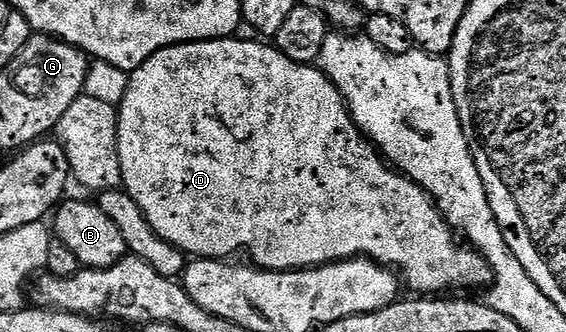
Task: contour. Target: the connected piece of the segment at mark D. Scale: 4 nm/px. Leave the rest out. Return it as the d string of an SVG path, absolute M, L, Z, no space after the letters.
M239 36L230 38L212 38L209 42L183 42L179 46L167 46L163 50L158 50L153 56L149 56L149 60L145 60L145 64L141 64L135 70L130 71L128 87L125 91L126 101L118 105L119 112L119 154L121 170L123 172L122 189L127 191L127 195L141 208L141 212L147 218L147 222L155 229L157 233L163 237L169 244L173 244L178 250L183 251L184 255L194 256L195 258L218 258L220 260L230 259L235 256L238 250L247 249L251 253L250 261L254 265L265 270L305 270L312 266L323 266L326 262L342 262L345 258L357 258L366 256L372 258L374 262L382 262L388 268L394 268L401 272L402 281L411 290L416 290L414 293L419 296L439 296L444 292L463 292L466 286L483 286L486 287L492 281L493 275L491 266L485 259L480 256L479 251L472 248L470 245L462 244L458 246L457 235L443 219L443 213L437 209L435 202L429 195L421 189L410 178L406 178L404 174L392 168L385 161L382 153L376 150L374 145L359 131L355 121L351 118L351 112L347 108L347 103L344 102L341 92L329 79L325 77L323 71L311 64L294 62L289 60L279 50L275 49L274 45L267 44L262 46L259 42L242 42Z

